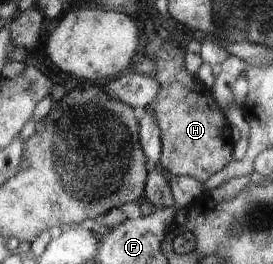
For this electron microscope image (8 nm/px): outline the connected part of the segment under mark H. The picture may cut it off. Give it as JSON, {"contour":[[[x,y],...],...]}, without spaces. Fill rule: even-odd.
{"contour":[[[151,27],[151,30],[141,34],[140,53],[142,55],[138,55],[139,61],[144,58],[153,60],[155,66],[153,66],[151,76],[155,78],[160,86],[160,89],[156,90],[155,96],[145,106],[154,115],[154,120],[157,120],[156,123],[160,132],[160,157],[158,162],[171,176],[192,176],[199,182],[203,182],[206,178],[221,170],[232,158],[234,141],[230,138],[231,125],[225,119],[221,107],[218,107],[218,104],[210,95],[209,88],[203,86],[196,76],[190,77],[190,74],[182,69],[184,49],[169,43],[167,40],[159,40],[159,34],[155,34],[153,27]]]}

